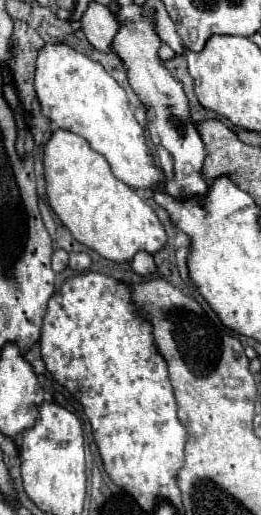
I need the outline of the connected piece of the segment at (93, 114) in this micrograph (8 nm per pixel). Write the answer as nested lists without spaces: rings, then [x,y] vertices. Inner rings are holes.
[[[45,43],[37,57],[35,93],[43,115],[53,119],[61,129],[85,137],[89,145],[109,161],[115,177],[131,189],[161,189],[165,175],[149,151],[145,129],[133,117],[125,91],[99,63],[67,45]]]

